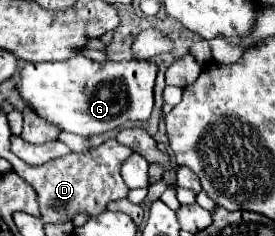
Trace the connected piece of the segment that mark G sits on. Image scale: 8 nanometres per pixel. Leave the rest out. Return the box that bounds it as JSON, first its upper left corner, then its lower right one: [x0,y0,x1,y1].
[18,56,158,136]

